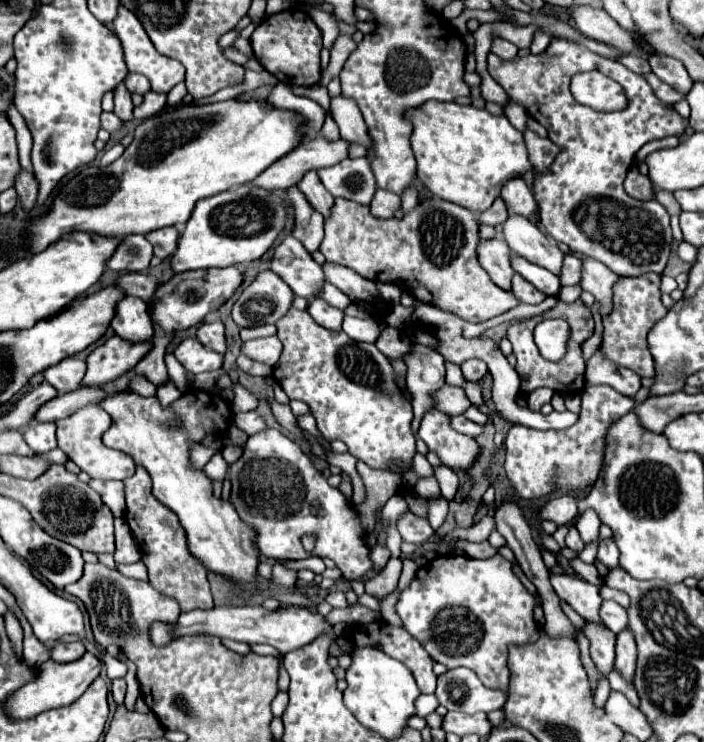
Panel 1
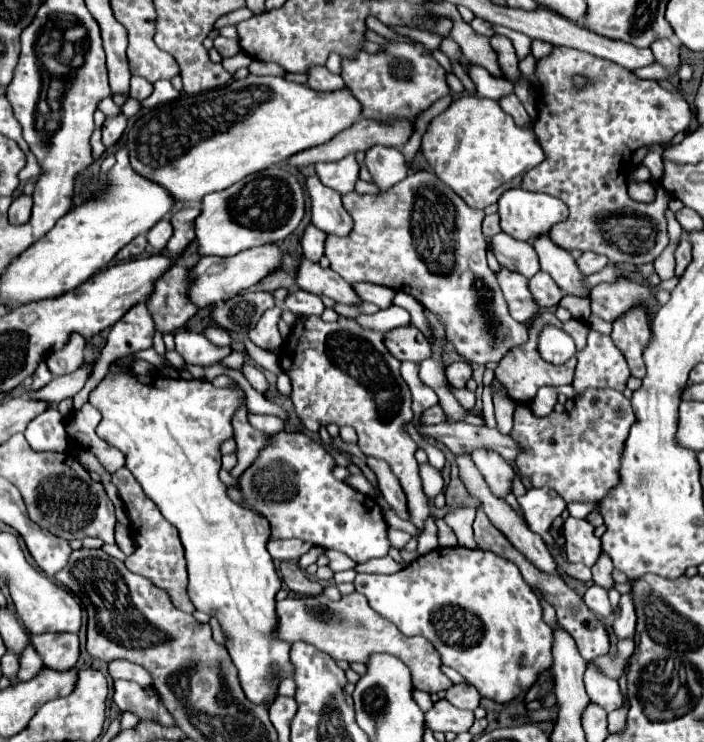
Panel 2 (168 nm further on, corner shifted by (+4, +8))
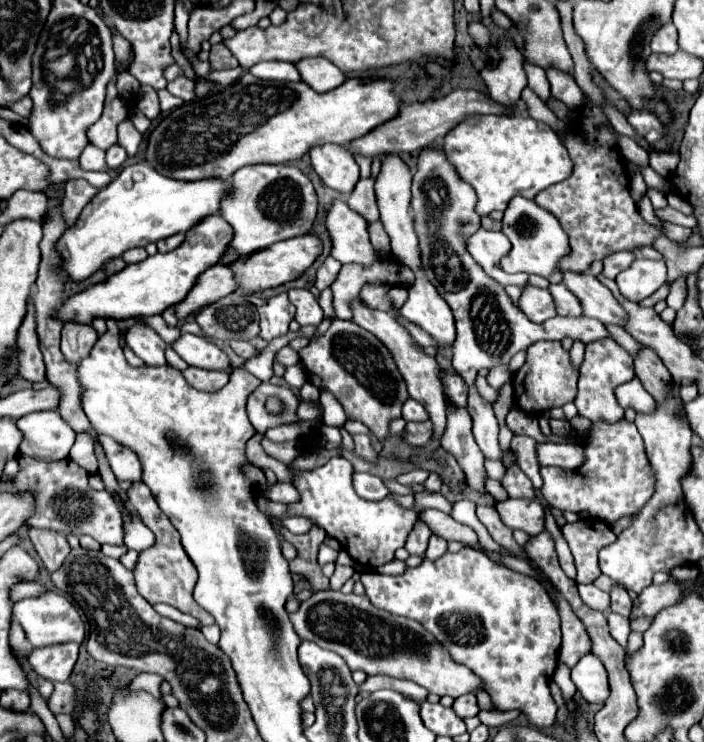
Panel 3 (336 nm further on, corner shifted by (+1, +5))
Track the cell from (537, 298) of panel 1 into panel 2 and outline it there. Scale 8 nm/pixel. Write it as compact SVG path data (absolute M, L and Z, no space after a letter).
M544 271L536 273L536 275L530 279L530 291L532 291L532 295L536 297L536 303L538 303L540 307L556 307L556 305L560 303L560 299L564 297L562 289L560 289L560 287L554 283L554 279L552 279L548 273L544 273Z

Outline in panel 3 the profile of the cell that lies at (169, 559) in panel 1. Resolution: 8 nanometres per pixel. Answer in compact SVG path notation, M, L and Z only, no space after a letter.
M133 482L131 488L127 490L127 502L133 506L133 510L141 516L141 520L155 534L155 544L151 548L145 548L143 552L139 552L139 560L137 560L135 570L133 570L135 584L137 584L137 590L141 592L141 596L151 604L163 602L163 604L169 604L169 606L185 612L185 614L191 614L197 620L201 620L203 626L213 624L215 622L213 616L209 616L201 606L197 606L197 602L193 600L193 594L191 594L193 586L197 582L197 570L179 542L177 530L173 528L171 520L159 510L149 488L143 482Z

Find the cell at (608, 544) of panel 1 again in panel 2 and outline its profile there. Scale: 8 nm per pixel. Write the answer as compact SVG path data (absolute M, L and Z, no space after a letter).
M606 553L600 555L600 559L596 561L596 565L592 567L592 575L594 575L594 583L604 587L604 589L614 589L614 579L612 579L612 563L610 557Z

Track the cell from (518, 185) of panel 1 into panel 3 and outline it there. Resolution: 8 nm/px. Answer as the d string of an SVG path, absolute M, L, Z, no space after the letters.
M515 196L505 210L503 234L511 242L509 256L501 260L501 268L505 272L527 272L547 278L559 266L559 258L569 252L567 234L561 228L561 222L549 210L535 204L535 200L527 200L521 196Z

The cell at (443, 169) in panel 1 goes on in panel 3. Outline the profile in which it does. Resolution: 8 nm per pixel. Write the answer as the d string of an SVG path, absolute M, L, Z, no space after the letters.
M467 116L447 132L443 138L443 150L447 160L455 166L461 180L473 186L477 194L479 216L487 216L493 210L505 212L509 200L517 194L533 196L539 190L565 180L573 162L567 148L561 144L557 132L547 124L541 124L529 116Z

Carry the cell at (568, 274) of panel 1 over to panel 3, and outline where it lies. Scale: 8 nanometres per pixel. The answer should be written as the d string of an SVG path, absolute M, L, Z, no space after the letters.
M615 252L607 258L603 258L603 276L615 278L621 270L625 270L635 260L633 252Z

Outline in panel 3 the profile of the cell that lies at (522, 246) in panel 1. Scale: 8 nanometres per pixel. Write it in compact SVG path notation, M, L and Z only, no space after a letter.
M561 272L563 274L563 284L573 292L581 306L583 314L589 318L597 318L603 324L619 324L623 326L627 316L621 304L613 298L611 290L603 286L593 274L587 272Z

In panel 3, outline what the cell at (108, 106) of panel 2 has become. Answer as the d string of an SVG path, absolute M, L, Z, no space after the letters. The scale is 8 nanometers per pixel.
M125 120L119 124L119 144L129 152L129 158L135 156L139 144L141 144L141 132L133 126L131 120Z

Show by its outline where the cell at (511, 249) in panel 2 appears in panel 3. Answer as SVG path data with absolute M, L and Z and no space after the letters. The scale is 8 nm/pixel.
M479 228L471 238L469 238L469 252L473 254L473 258L483 266L483 270L493 276L495 280L499 280L499 284L507 286L507 284L515 284L515 286L523 286L529 278L529 274L519 272L519 274L507 274L505 270L501 270L501 258L505 258L509 254L509 240L503 236L503 232L489 232Z

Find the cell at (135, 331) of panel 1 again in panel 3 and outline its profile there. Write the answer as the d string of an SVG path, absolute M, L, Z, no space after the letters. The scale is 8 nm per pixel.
M137 318L135 324L123 334L123 340L145 364L149 364L149 366L163 366L165 364L167 344L141 318Z

